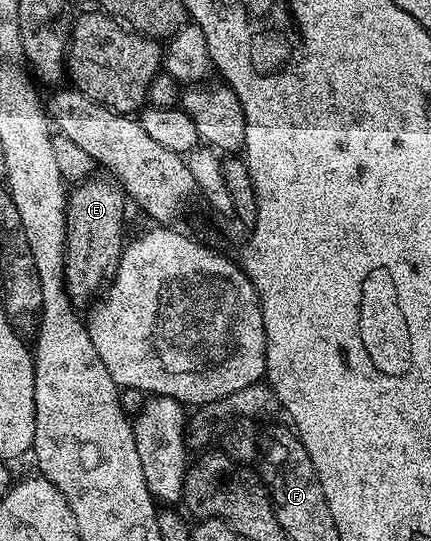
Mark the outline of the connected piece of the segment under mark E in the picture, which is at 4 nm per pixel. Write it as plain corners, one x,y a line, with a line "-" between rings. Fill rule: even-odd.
93,176
87,182
73,185
68,196
66,212
68,248
64,251
64,283
68,289
68,297
76,304
88,301
91,303
107,287
116,275
126,245
126,237
124,238
126,195
111,177
103,177

